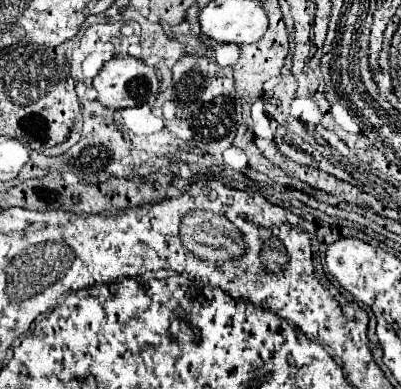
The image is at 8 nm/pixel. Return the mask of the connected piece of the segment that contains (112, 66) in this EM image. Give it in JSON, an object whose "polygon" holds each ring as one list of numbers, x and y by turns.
{"polygon":[[113,57,105,63,101,73,93,79,93,87,97,89,99,97,97,101,103,103,109,109,125,109,125,107,137,107,157,97,159,93,159,79,153,67,145,65,141,59,135,57]]}

